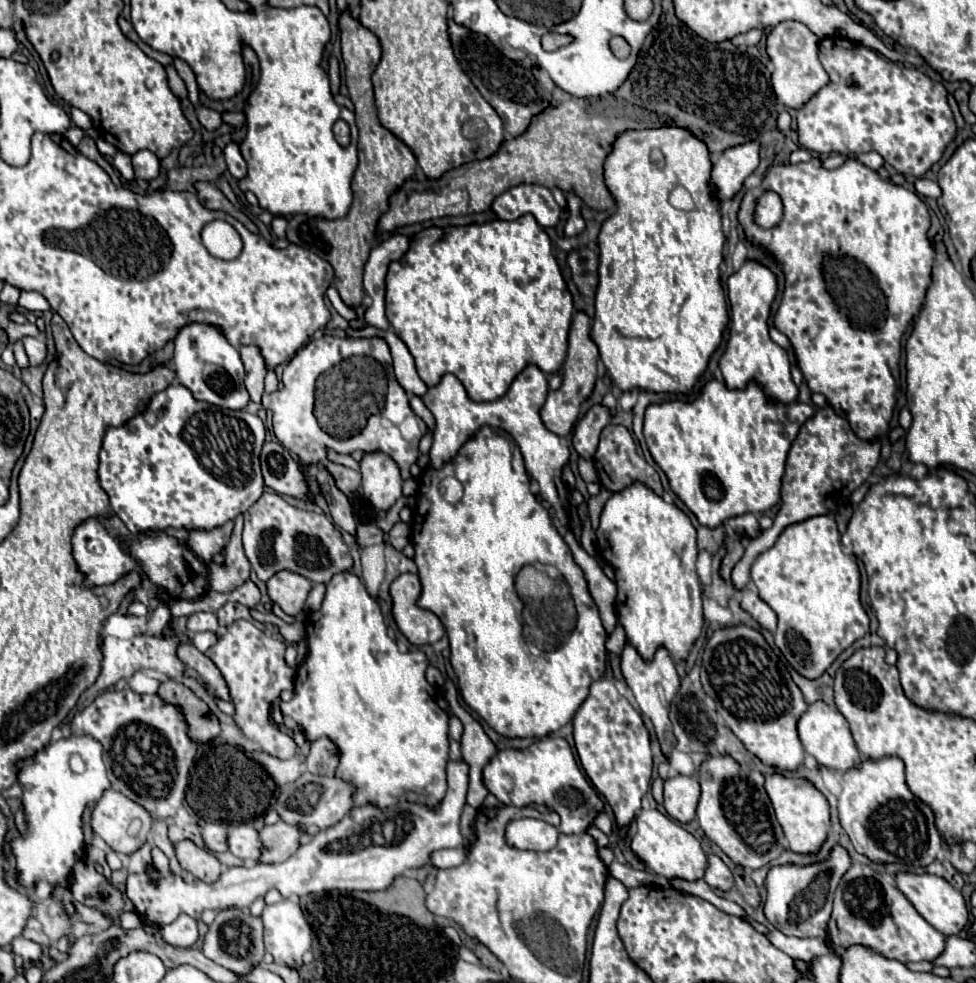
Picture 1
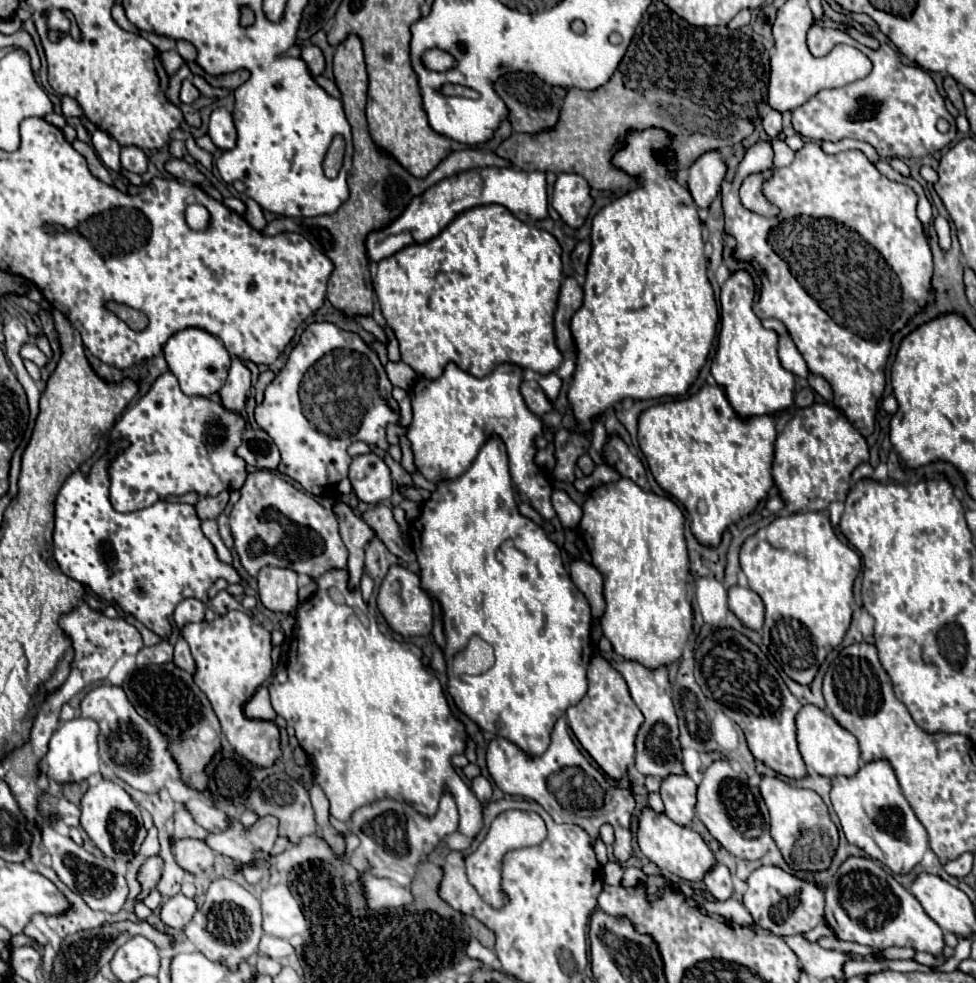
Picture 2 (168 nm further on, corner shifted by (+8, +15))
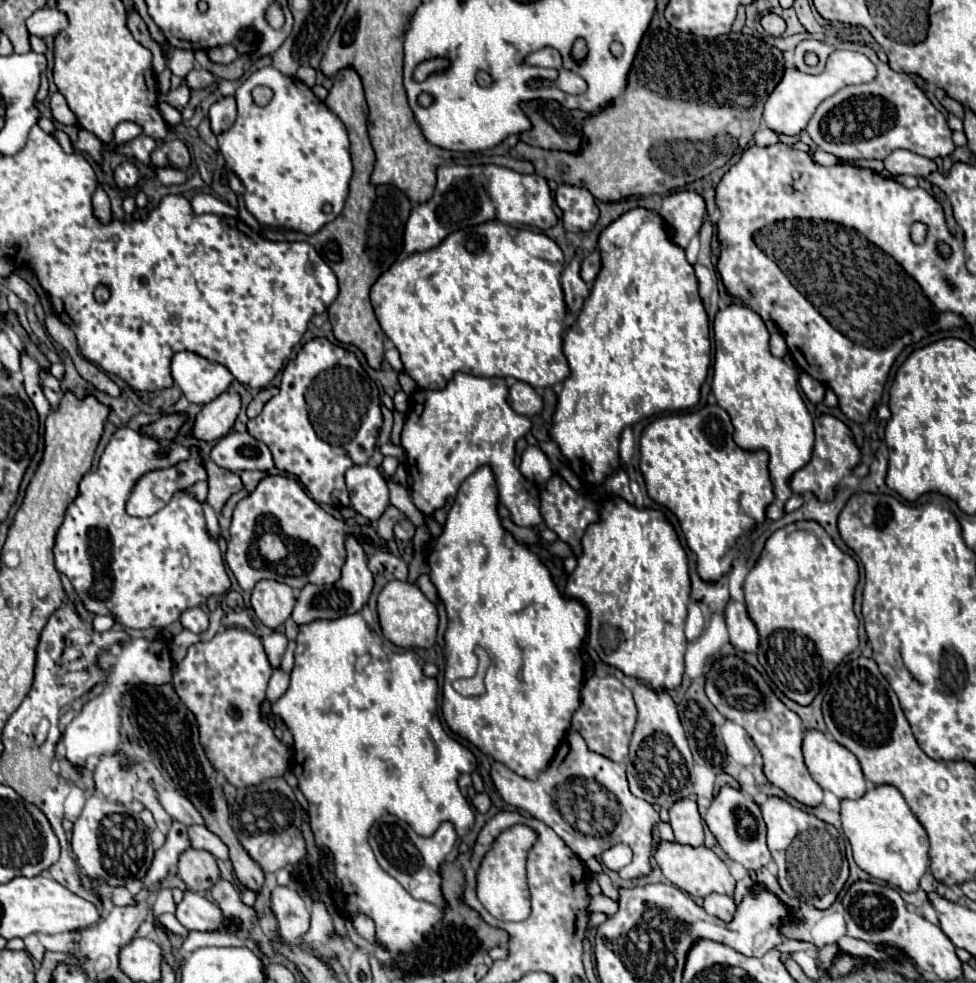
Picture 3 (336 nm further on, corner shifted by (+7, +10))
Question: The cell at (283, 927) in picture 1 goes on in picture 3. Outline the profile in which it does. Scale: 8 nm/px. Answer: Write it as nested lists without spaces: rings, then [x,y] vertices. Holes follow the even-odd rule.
[[[275,886],[271,892],[271,910],[279,922],[279,932],[289,942],[297,942],[309,930],[309,910],[295,890]]]

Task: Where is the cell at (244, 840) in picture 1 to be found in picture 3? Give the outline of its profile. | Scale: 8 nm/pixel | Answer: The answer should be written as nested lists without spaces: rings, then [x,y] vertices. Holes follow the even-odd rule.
[[[163,790],[157,794],[157,798],[173,820],[181,824],[203,824],[195,806],[191,806],[191,802],[187,802],[187,798],[183,798],[177,790]]]

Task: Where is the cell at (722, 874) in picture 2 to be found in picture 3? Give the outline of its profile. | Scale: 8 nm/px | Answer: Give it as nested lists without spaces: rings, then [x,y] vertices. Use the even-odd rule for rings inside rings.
[[[711,894],[703,900],[703,908],[707,914],[723,920],[723,922],[731,922],[733,914],[735,914],[735,902],[733,898],[723,898],[723,894]]]

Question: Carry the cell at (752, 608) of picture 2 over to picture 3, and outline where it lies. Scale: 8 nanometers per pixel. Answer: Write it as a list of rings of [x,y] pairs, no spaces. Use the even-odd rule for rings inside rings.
[[[729,602],[725,608],[725,622],[729,630],[729,642],[735,650],[747,654],[757,652],[759,636],[755,630],[755,624],[751,622],[745,604],[741,602]]]

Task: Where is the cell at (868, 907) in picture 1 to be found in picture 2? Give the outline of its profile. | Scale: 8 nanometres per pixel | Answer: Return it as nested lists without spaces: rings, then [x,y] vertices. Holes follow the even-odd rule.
[[[848,857],[826,889],[826,921],[842,941],[870,947],[912,947],[940,955],[944,947],[942,929],[932,921],[916,897],[904,889],[878,861],[870,857]]]

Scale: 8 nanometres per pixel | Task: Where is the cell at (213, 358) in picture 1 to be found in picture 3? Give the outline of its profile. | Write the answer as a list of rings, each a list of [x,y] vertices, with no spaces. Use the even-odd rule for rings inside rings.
[[[191,352],[175,354],[171,362],[171,372],[183,396],[189,402],[201,406],[215,400],[233,382],[233,376],[225,366],[217,362],[207,362],[205,358],[199,358]]]

